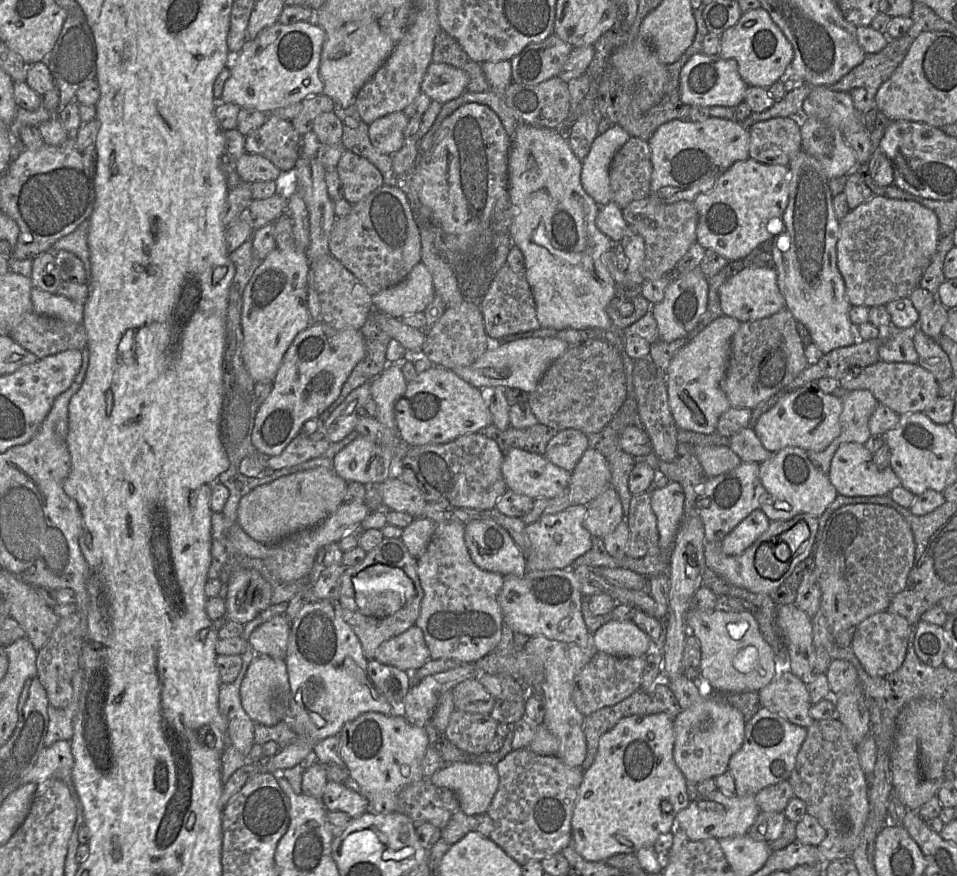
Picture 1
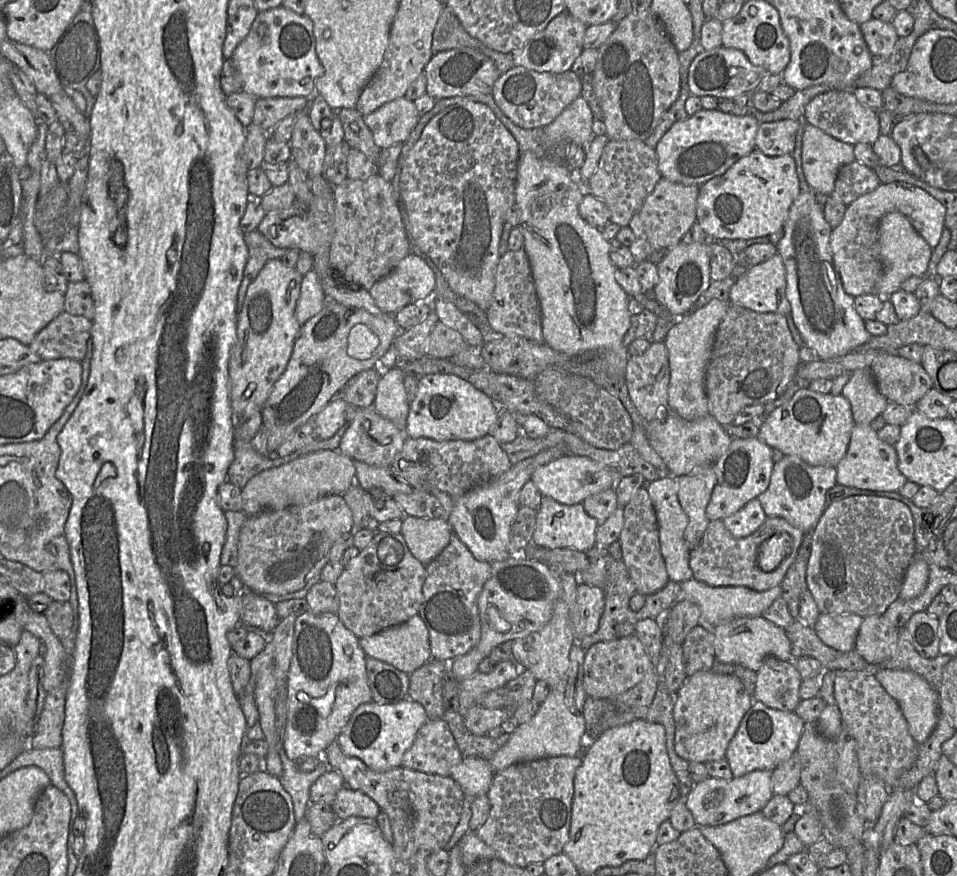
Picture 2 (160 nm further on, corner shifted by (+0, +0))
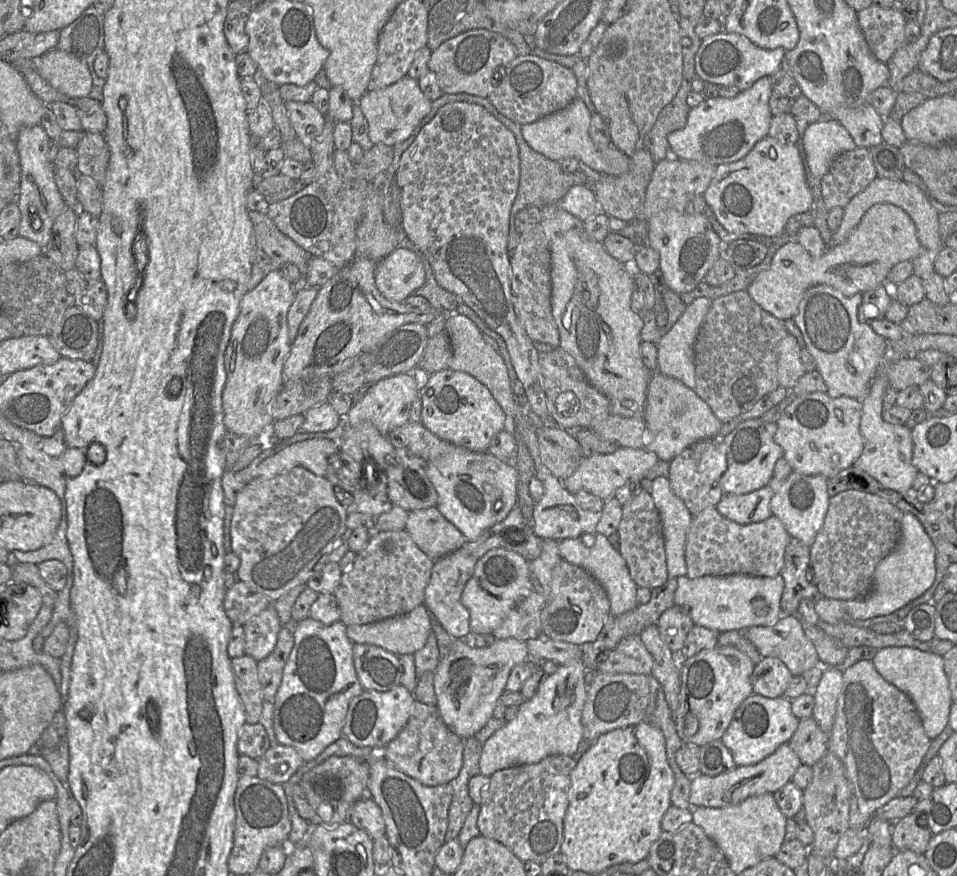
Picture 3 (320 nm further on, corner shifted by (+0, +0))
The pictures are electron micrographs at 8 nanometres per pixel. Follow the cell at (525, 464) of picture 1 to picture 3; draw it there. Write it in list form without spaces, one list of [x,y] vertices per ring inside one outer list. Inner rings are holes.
[[[619,447],[611,454],[594,454],[584,457],[576,470],[562,480],[564,488],[575,495],[580,490],[586,490],[606,500],[613,497],[614,492],[629,480],[641,480],[645,473],[657,462],[656,453],[647,449]]]

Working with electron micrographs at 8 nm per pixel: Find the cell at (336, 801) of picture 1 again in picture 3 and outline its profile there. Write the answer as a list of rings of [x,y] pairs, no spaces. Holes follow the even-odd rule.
[[[365,796],[353,804],[349,821],[356,827],[365,830],[373,840],[386,835],[382,811],[369,796]]]

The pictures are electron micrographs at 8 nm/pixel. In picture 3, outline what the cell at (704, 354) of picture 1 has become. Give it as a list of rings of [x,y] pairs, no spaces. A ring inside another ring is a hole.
[[[696,298],[657,343],[657,371],[693,390],[696,385],[694,344],[711,304],[711,299]]]

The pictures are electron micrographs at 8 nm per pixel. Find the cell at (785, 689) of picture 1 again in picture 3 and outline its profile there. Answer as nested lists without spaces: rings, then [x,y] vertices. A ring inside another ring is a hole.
[[[765,657],[751,675],[753,693],[767,698],[783,697],[792,678],[790,670],[779,658]]]

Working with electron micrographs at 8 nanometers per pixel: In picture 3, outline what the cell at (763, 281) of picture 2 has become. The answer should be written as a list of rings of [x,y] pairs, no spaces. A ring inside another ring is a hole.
[[[880,203],[864,214],[845,241],[828,246],[819,258],[813,258],[798,241],[782,245],[776,251],[770,268],[760,273],[746,290],[763,310],[785,321],[795,317],[809,287],[826,284],[845,296],[864,294],[885,284],[887,275],[897,263],[912,261],[923,249],[910,216],[896,205]]]

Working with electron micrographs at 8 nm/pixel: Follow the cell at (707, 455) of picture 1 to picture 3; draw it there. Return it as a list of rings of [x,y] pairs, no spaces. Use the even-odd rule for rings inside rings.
[[[658,371],[652,374],[648,384],[644,421],[644,448],[656,453],[658,459],[667,462],[700,440],[719,437],[722,426],[722,422],[695,390]]]

